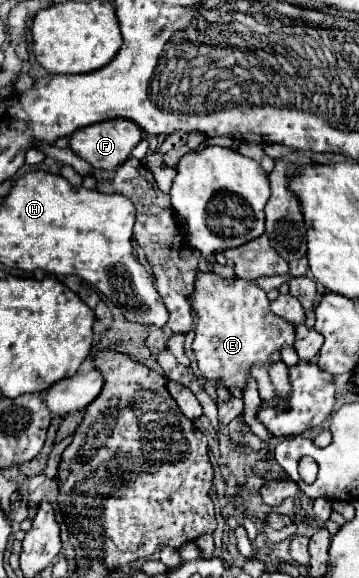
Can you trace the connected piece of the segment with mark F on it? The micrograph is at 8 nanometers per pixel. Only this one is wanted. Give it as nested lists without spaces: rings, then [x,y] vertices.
[[[108,119],[102,123],[88,125],[70,135],[70,149],[96,169],[116,169],[124,159],[130,157],[130,151],[142,141],[142,129],[132,119]]]

